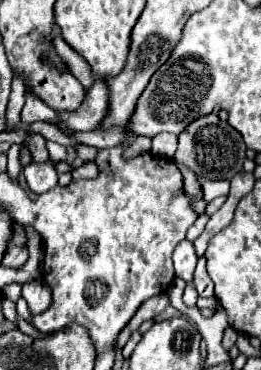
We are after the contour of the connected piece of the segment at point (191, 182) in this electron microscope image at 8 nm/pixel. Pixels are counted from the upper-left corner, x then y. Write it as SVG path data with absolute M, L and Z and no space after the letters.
M175 160L175 164L177 164L177 168L181 170L181 174L183 174L183 184L185 184L185 194L195 202L193 206L195 206L195 212L197 214L203 214L205 212L205 206L207 206L207 202L203 200L203 192L201 192L201 184L199 184L199 180L197 180L197 176L191 172L191 170L187 170L183 164L179 164L177 160Z

